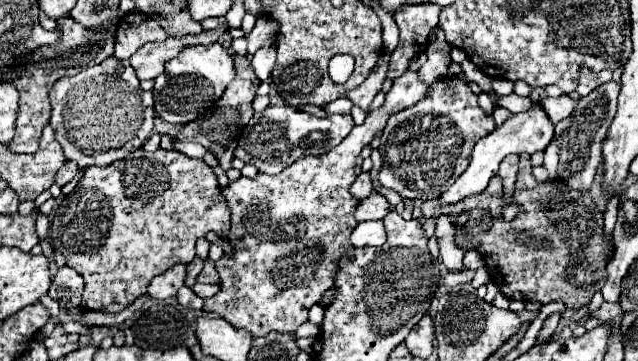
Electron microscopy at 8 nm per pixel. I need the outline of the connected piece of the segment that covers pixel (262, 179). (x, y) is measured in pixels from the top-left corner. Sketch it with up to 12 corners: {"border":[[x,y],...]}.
{"border":[[417,73],[325,155],[223,191],[235,257],[205,299],[295,333],[349,251],[355,159],[425,97]]}

